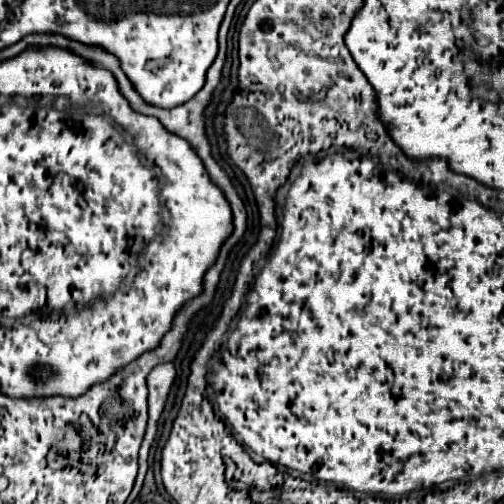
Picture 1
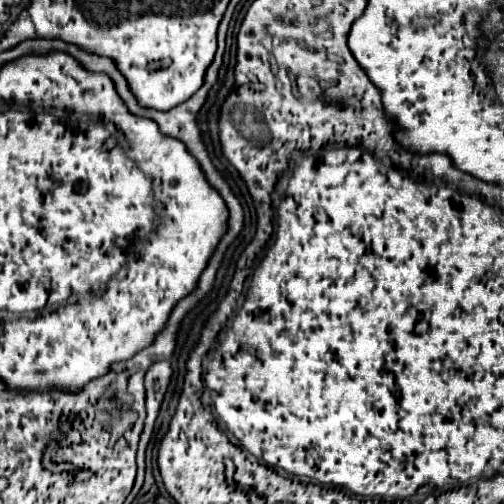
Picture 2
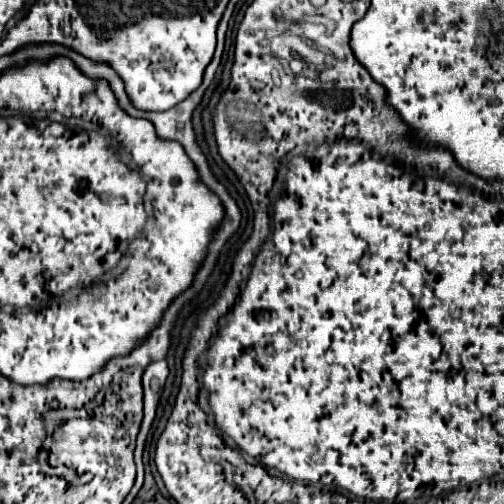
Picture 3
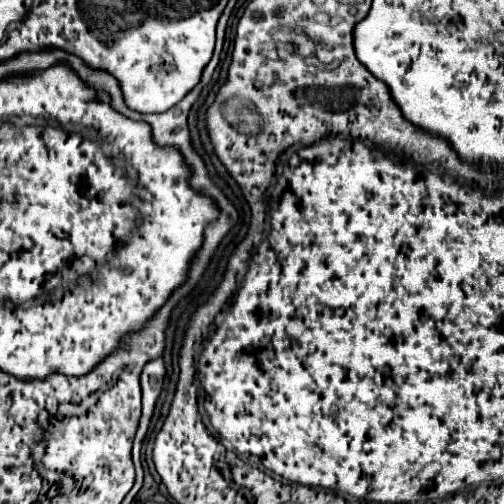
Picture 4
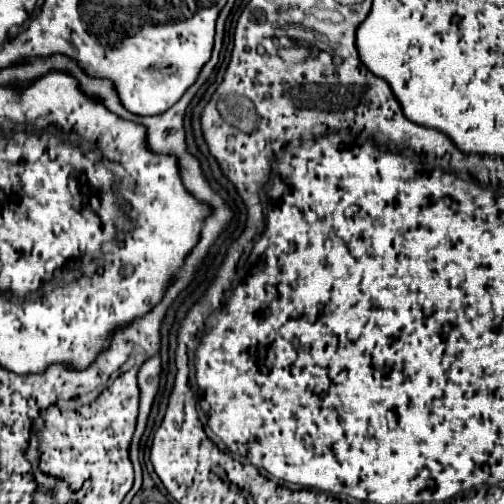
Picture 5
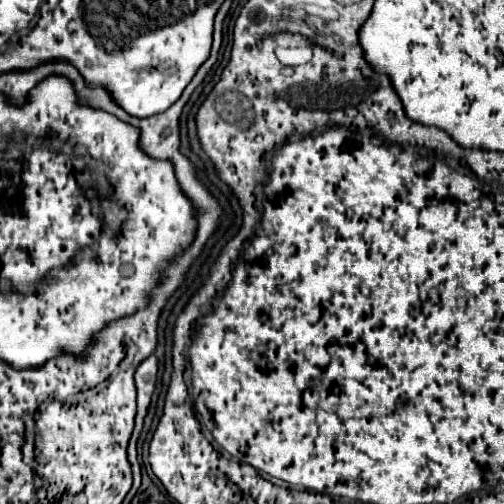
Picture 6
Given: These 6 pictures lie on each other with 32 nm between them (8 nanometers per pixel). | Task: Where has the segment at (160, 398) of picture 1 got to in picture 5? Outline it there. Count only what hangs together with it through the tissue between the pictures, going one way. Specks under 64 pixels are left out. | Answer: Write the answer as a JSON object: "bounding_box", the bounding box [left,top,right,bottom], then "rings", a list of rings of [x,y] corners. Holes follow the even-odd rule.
{"bounding_box":[130,356,162,484],"rings":[[[154,356],[152,360],[144,362],[144,368],[140,368],[140,376],[138,376],[138,384],[140,384],[140,416],[138,416],[138,424],[136,424],[136,432],[132,438],[132,448],[130,448],[130,460],[136,468],[136,482],[134,484],[142,484],[142,472],[140,470],[140,460],[138,460],[138,450],[140,450],[140,438],[146,430],[146,422],[154,404],[154,398],[158,394],[160,388],[160,374],[162,374],[162,362],[160,356]]]}

